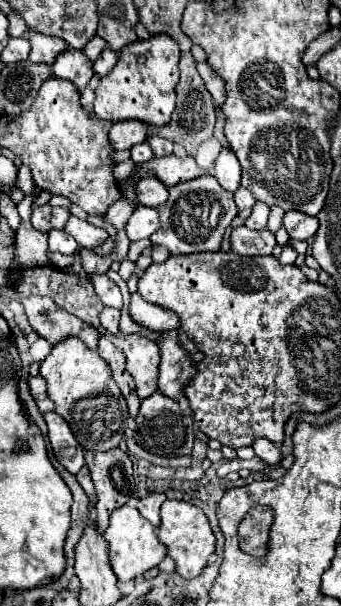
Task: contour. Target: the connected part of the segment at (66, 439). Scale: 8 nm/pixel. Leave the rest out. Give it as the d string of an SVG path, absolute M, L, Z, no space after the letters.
M53 411L45 413L45 421L47 421L47 427L49 427L49 441L51 441L51 447L53 447L57 461L69 473L77 475L79 469L85 465L85 459L83 459L81 445L73 437L73 431L65 423L65 419L61 415L53 413Z

